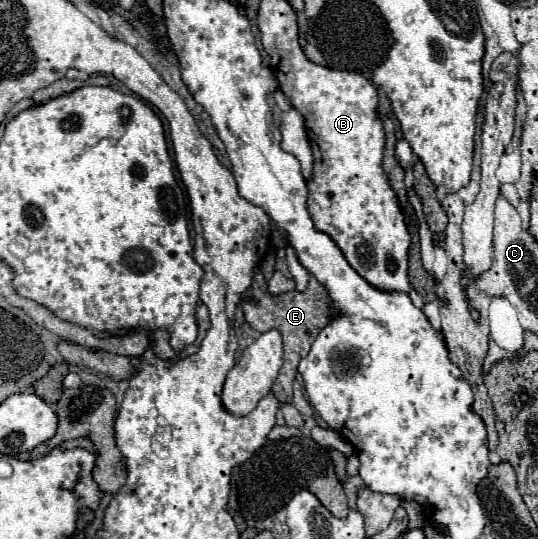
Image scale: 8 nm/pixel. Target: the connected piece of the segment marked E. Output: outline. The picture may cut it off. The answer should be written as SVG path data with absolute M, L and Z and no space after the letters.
M256 270L252 286L242 294L242 310L244 310L246 322L256 332L262 334L262 332L268 332L268 330L278 330L282 334L284 366L280 368L280 374L278 374L278 378L272 386L272 394L278 398L278 402L290 404L292 402L292 382L294 382L296 368L298 368L298 362L300 362L302 354L308 354L308 350L312 348L312 342L316 340L320 330L324 326L328 326L338 316L338 310L332 306L332 298L330 298L328 290L314 276L310 276L308 288L304 292L292 290L288 294L272 296L268 292L268 284L266 284L264 276L260 274L260 270Z

